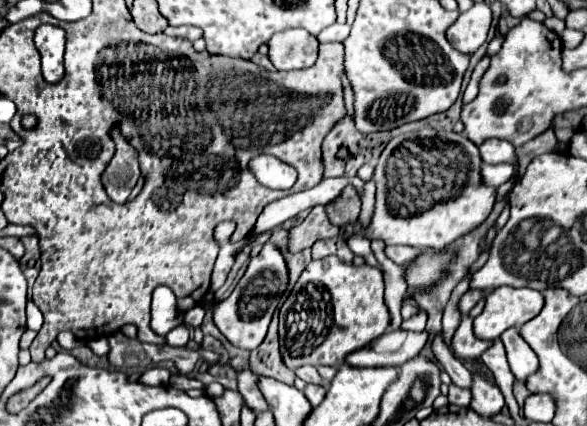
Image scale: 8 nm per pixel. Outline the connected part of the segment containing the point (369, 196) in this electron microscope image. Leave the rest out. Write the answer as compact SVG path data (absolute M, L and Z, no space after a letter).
M373 181L365 183L365 191L363 191L361 201L363 201L363 209L361 209L359 221L361 221L361 225L363 225L363 227L367 227L367 225L369 225L369 221L371 221L373 209L375 209L375 183L373 183Z

